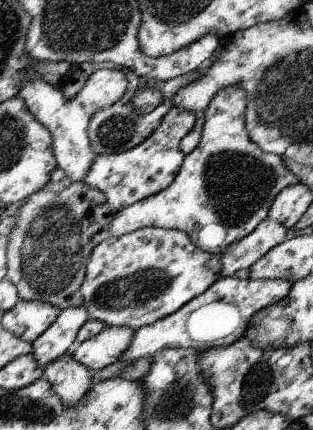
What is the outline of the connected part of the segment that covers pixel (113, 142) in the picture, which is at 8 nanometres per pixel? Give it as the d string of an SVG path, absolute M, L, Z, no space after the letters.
M209 62L208 64L205 63L200 66L195 71L191 71L189 74L181 75L167 81L153 81L153 79L150 79L150 81L147 82L149 87L151 89L158 89L161 92L162 99L161 103L157 105L153 111L149 111L149 113L145 113L145 115L137 113L137 111L131 107L131 96L135 95L135 91L139 89L139 84L142 81L133 71L129 71L129 68L123 69L128 75L127 89L124 93L125 97L122 101L116 102L115 105L100 110L92 117L92 121L88 126L88 137L92 142L93 151L96 152L96 155L118 154L126 152L127 150L132 150L135 146L139 146L140 143L143 143L145 139L151 137L151 135L155 133L157 127L164 121L165 115L167 115L173 107L177 107L177 94L188 85L191 85L191 83L195 83L197 79L201 79L201 75L207 74L212 67L213 63Z

